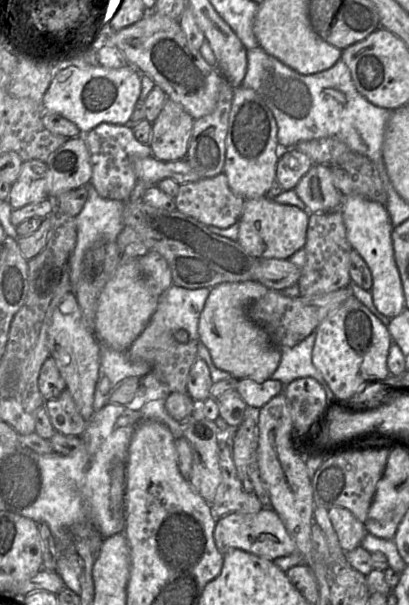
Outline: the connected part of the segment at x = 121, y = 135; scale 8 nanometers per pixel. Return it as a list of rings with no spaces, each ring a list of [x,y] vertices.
[[[103,122],[83,134],[89,150],[92,165],[90,184],[105,199],[127,202],[137,183],[137,177],[131,165],[131,157],[148,157],[152,155],[148,144],[140,143],[134,135],[132,126]]]

